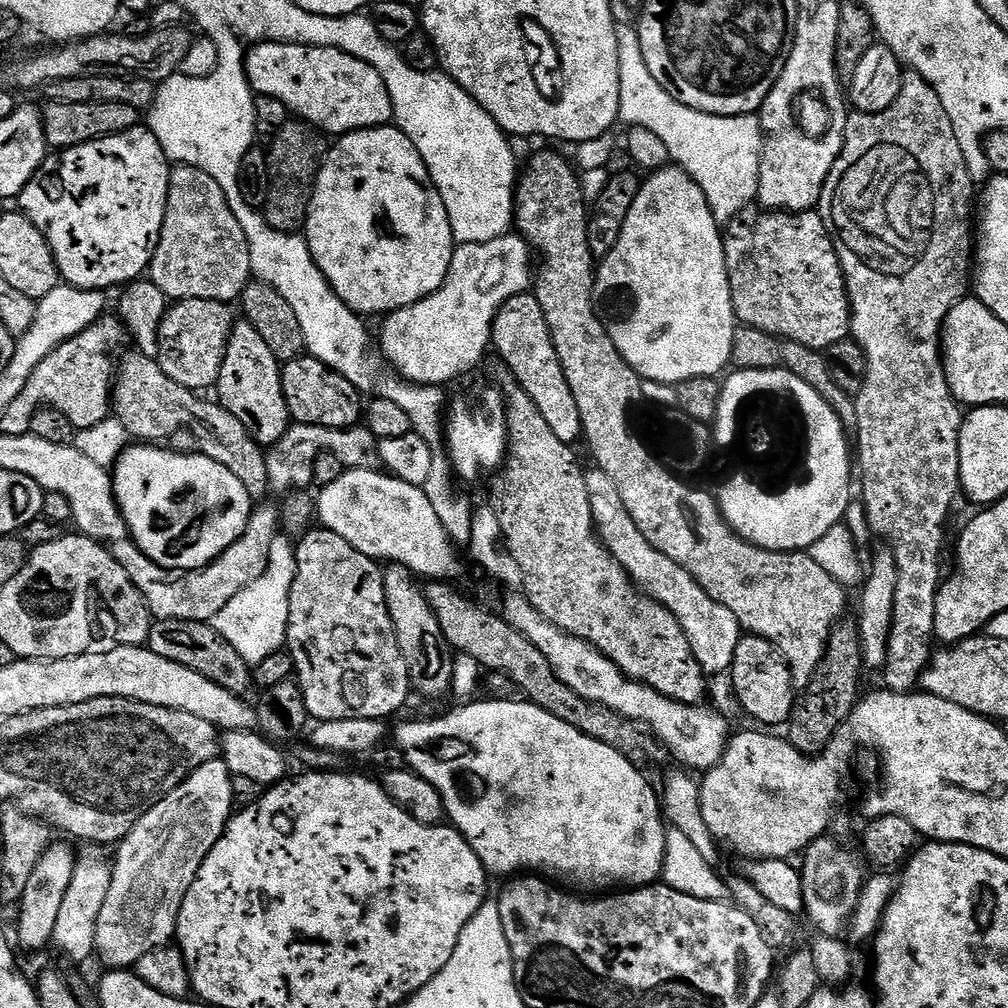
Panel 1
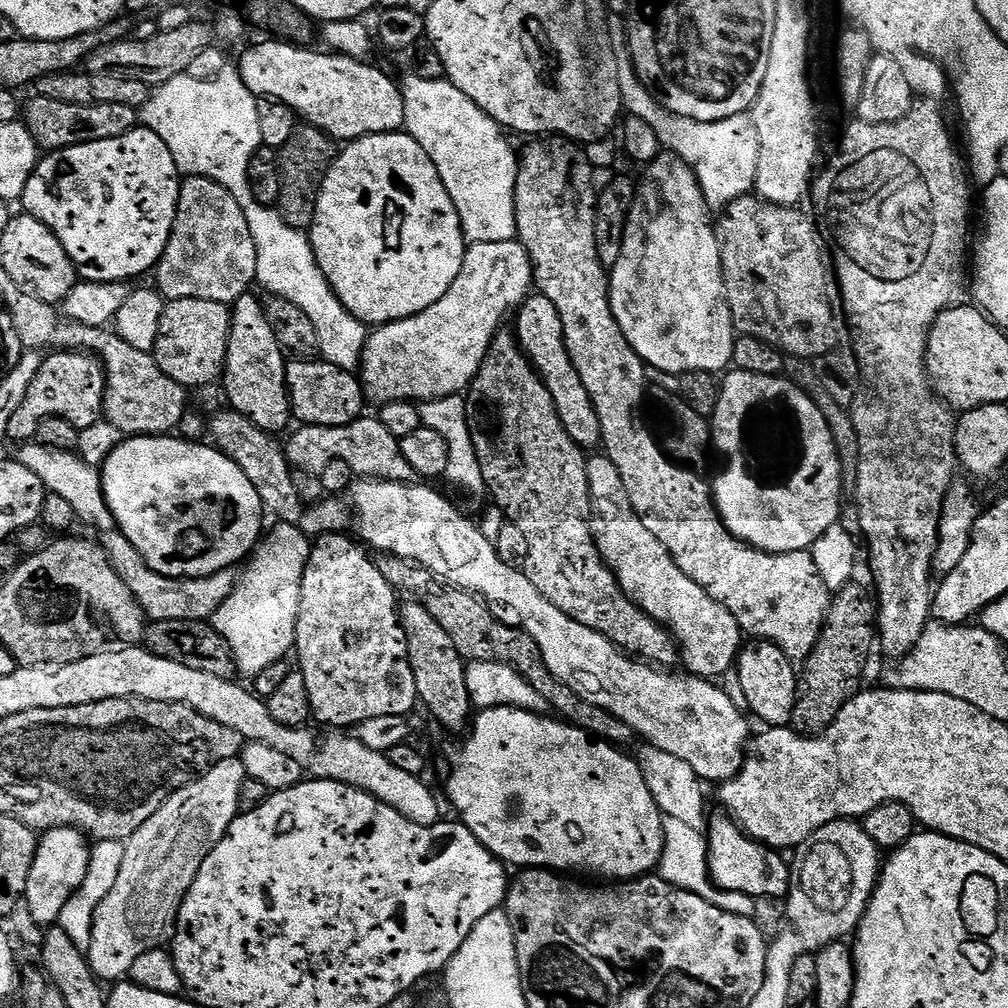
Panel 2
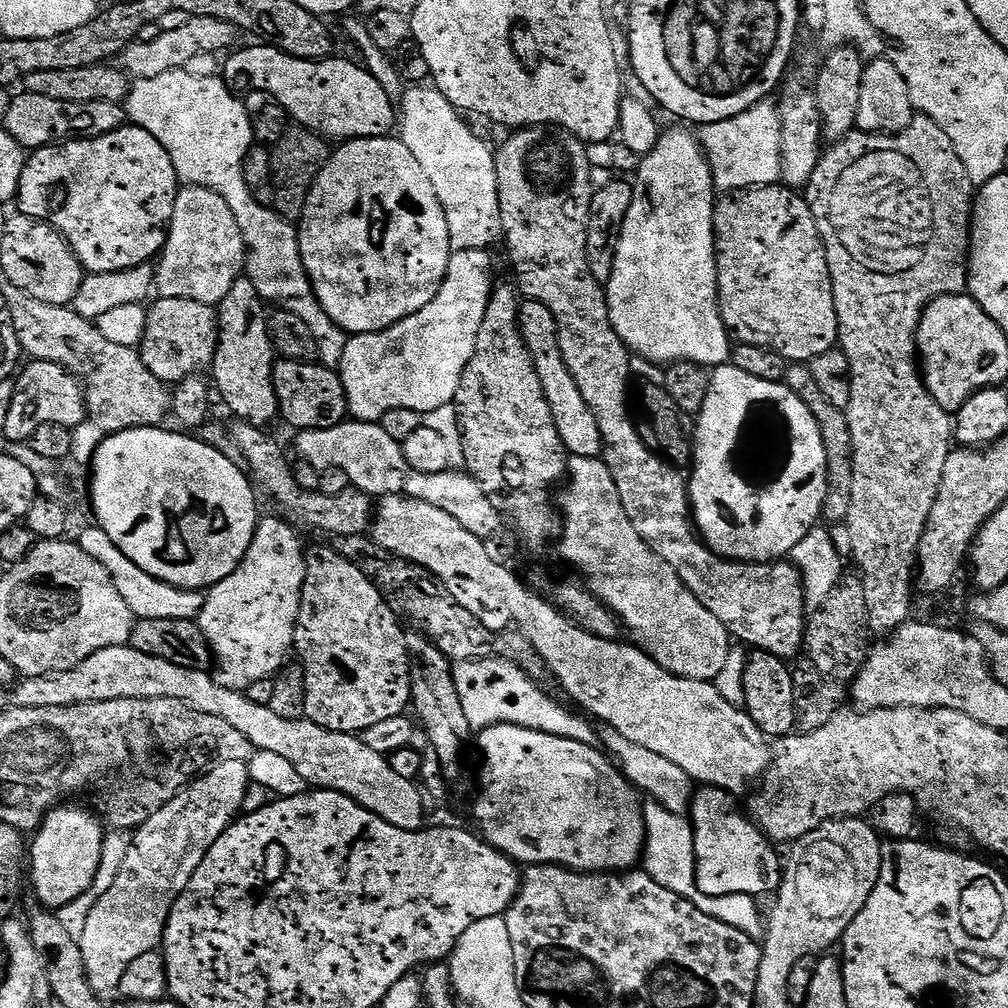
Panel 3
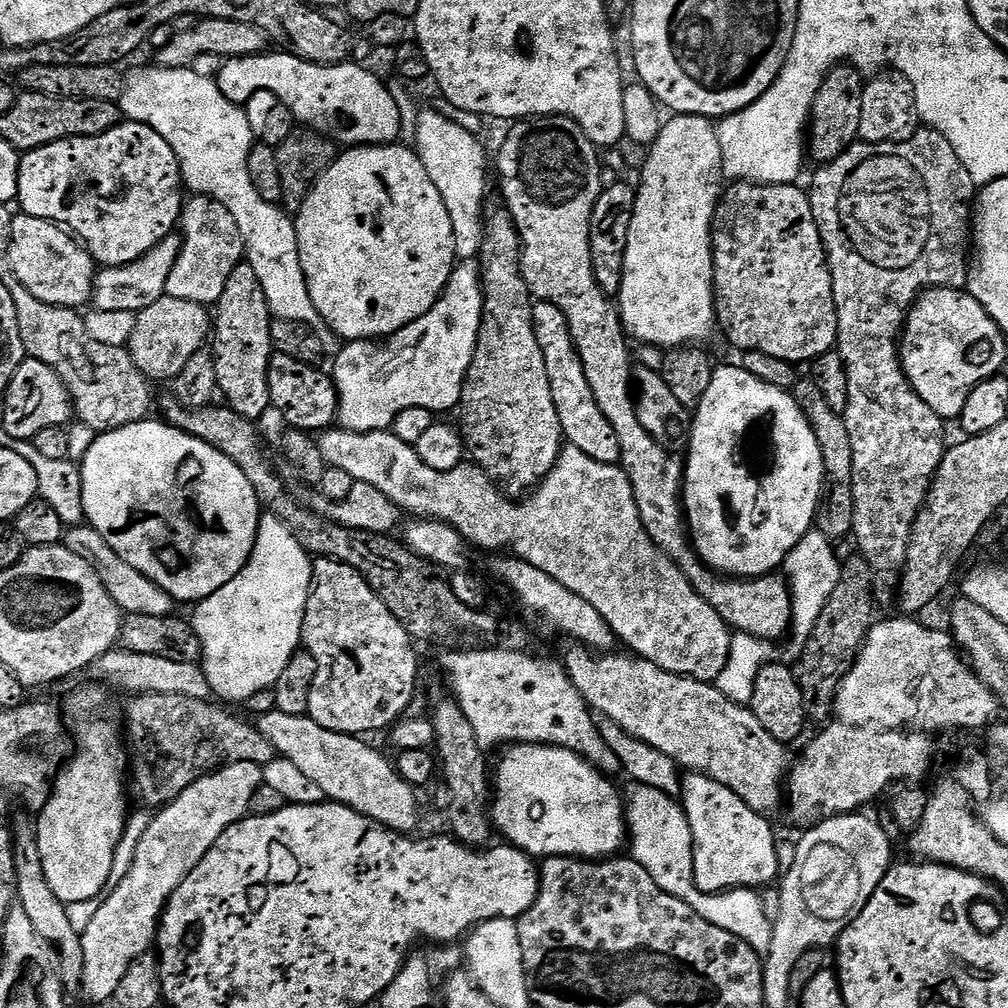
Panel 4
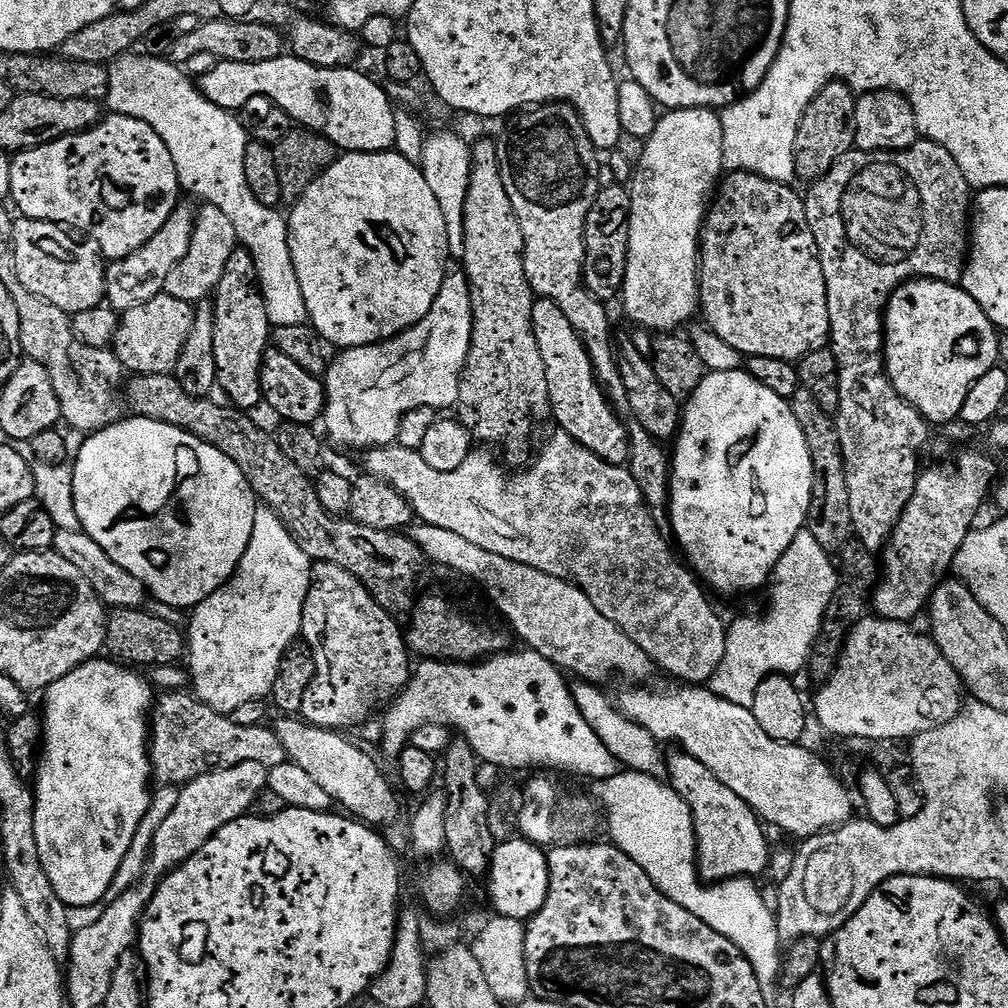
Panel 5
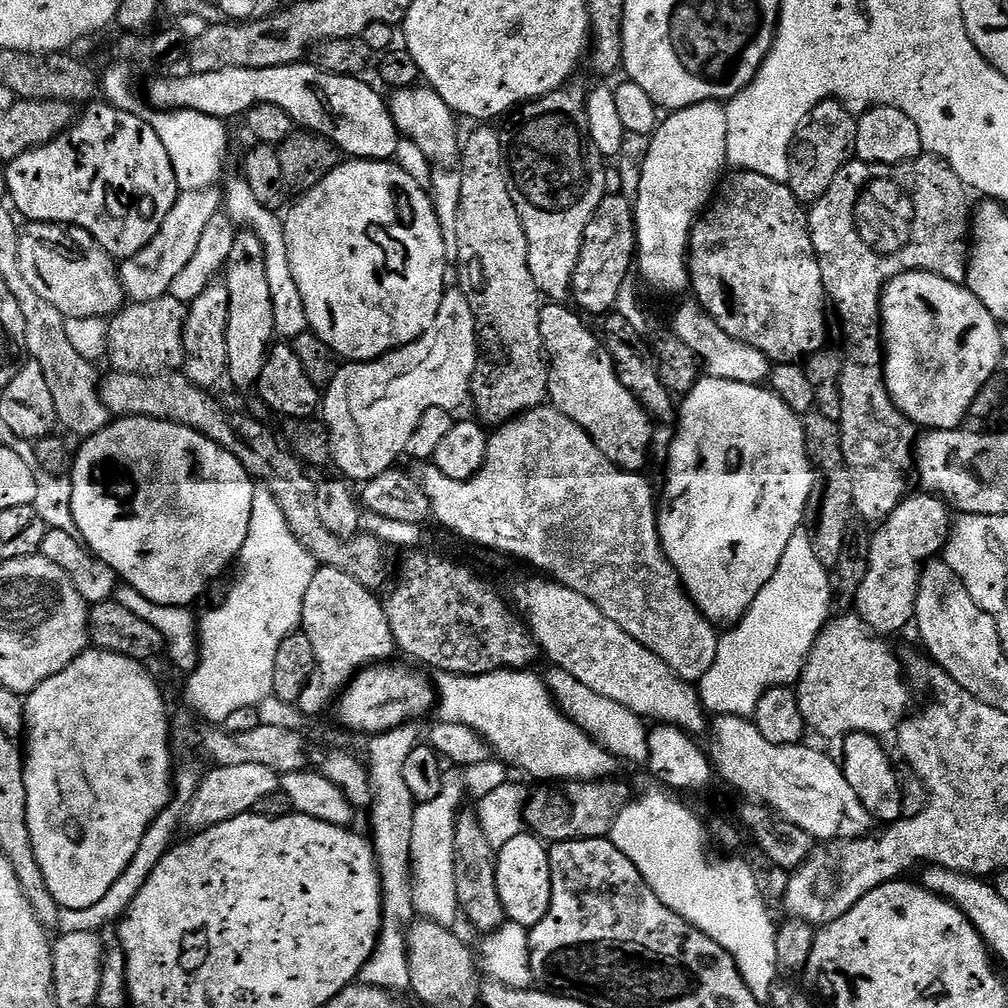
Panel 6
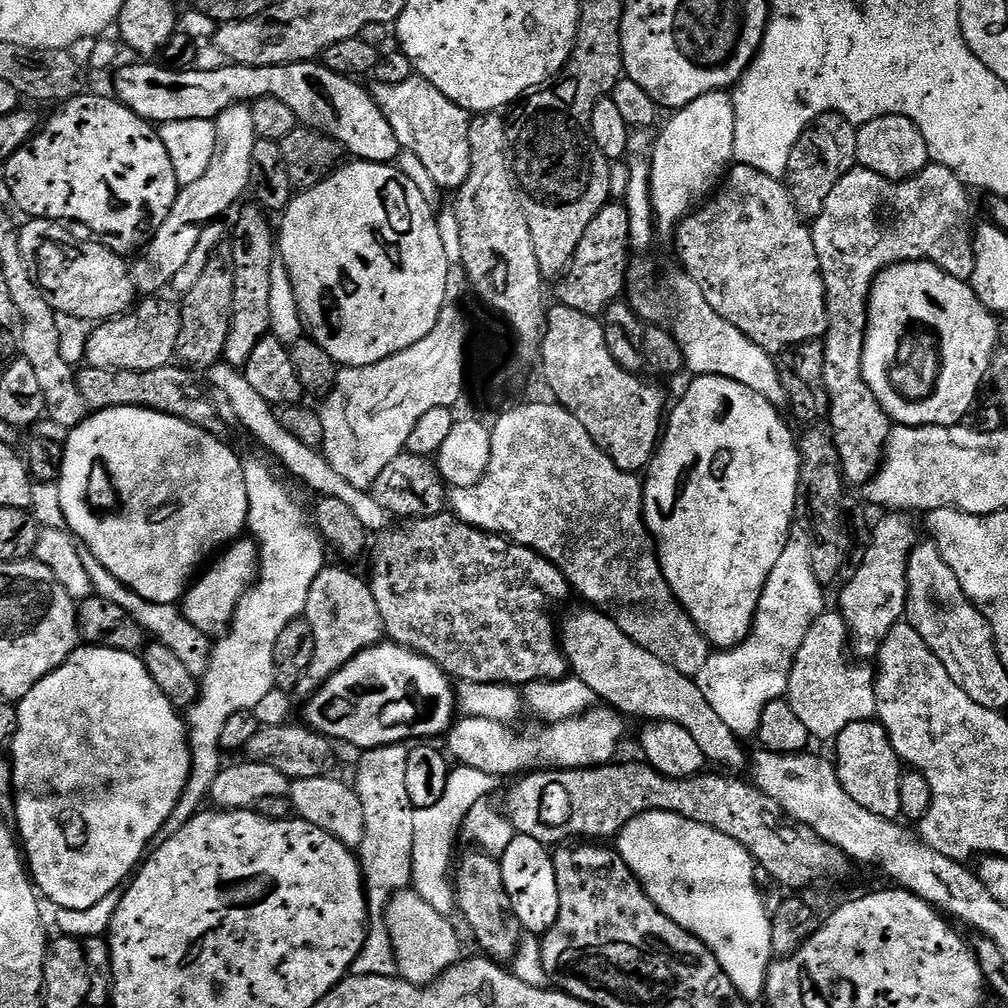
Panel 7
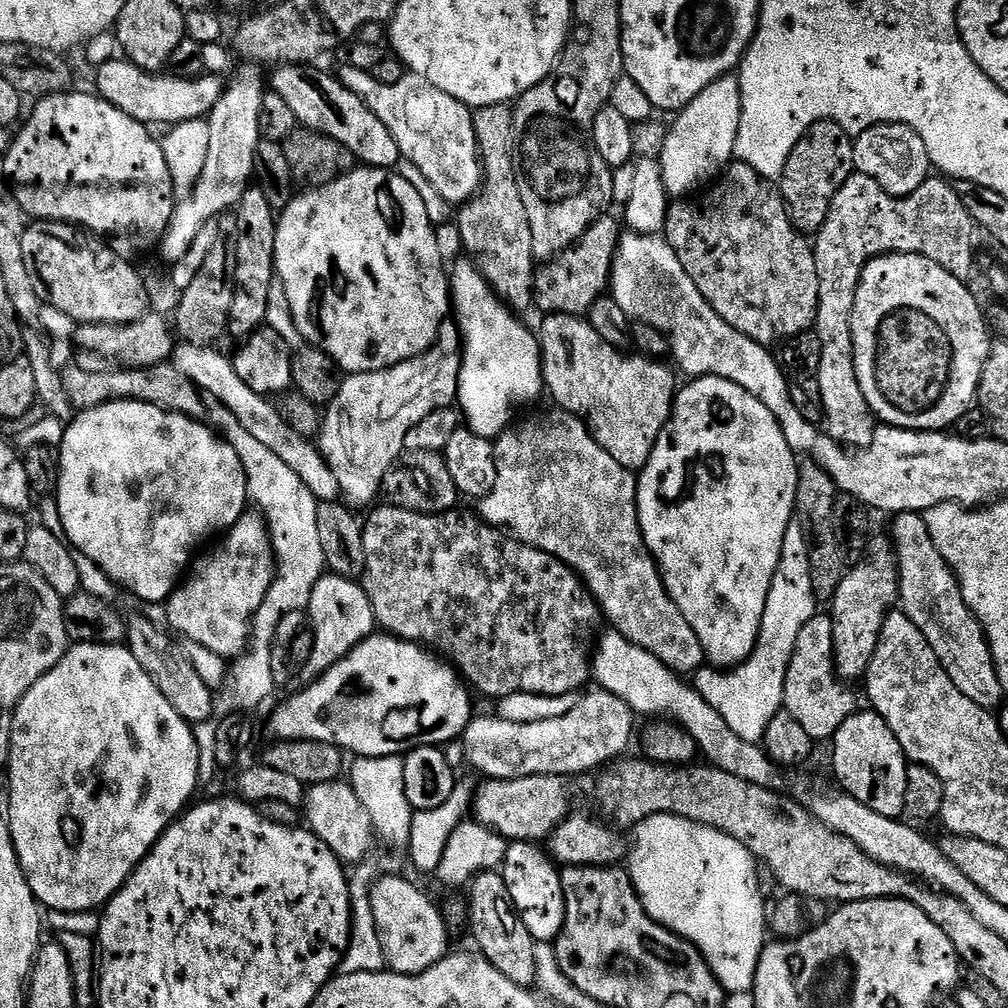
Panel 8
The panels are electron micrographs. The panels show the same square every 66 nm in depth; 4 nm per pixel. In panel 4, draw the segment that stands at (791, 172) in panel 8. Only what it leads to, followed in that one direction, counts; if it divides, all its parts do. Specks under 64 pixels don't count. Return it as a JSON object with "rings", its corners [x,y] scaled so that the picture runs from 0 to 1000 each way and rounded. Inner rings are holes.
{"rings":[[[838,62],[822,71],[806,102],[804,126],[800,131],[800,147],[806,150],[811,164],[816,165],[832,157],[840,147],[850,142],[855,117],[855,93],[858,76]]]}

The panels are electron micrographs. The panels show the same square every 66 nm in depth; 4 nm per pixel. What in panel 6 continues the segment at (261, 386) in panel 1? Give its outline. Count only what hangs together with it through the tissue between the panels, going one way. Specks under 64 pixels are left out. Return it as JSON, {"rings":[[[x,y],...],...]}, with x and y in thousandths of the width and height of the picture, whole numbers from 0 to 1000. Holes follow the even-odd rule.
{"rings":[[[249,228],[235,229],[228,256],[222,261],[220,279],[227,286],[227,317],[223,325],[224,373],[238,385],[255,380],[262,355],[272,337],[272,300],[268,300],[268,284],[264,280],[262,241]]]}

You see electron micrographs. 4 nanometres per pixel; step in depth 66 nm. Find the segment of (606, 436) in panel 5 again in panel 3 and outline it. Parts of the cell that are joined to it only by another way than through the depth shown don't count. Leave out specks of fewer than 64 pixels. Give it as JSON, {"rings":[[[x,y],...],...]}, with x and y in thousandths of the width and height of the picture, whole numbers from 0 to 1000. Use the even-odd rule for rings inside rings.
{"rings":[[[521,297],[517,301],[516,330],[521,343],[524,344],[524,350],[528,353],[534,375],[538,379],[542,399],[546,399],[546,407],[550,411],[550,419],[554,423],[554,431],[558,435],[561,446],[567,452],[594,453],[599,446],[597,427],[593,427],[593,419],[585,403],[581,403],[581,395],[577,395],[577,387],[573,387],[573,379],[569,379],[558,355],[552,316],[546,312],[546,308],[542,308],[542,304],[538,304],[538,300]]]}

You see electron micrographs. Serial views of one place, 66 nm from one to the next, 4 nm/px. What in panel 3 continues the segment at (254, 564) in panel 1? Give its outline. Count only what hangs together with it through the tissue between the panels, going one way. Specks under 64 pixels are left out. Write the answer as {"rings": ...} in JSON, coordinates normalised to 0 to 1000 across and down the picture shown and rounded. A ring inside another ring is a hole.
{"rings":[[[97,522],[83,524],[77,533],[77,539],[93,558],[99,558],[109,569],[109,573],[117,581],[117,589],[125,593],[125,601],[129,601],[131,610],[136,615],[149,613],[173,613],[174,615],[194,615],[202,600],[203,588],[193,583],[174,583],[141,565],[141,562],[133,562],[125,550],[109,536],[109,530]]]}

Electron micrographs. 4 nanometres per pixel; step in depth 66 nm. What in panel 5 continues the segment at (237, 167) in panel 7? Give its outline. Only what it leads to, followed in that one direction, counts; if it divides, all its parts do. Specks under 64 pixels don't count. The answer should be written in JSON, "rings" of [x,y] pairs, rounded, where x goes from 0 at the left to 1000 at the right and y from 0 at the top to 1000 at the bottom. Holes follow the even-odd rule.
{"rings":[[[186,200],[175,203],[175,207],[169,212],[165,224],[145,240],[133,252],[129,252],[120,258],[110,259],[105,266],[105,295],[106,305],[117,311],[129,308],[133,304],[141,304],[141,300],[149,300],[149,296],[160,293],[163,290],[165,276],[169,276],[169,268],[185,256],[185,248],[188,248],[188,236],[192,232],[194,223],[194,210]]]}

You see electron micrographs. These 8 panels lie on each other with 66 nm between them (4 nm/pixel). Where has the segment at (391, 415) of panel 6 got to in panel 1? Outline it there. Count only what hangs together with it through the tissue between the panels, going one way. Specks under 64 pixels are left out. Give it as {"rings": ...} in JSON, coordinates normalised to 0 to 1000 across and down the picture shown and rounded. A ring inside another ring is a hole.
{"rings":[[[505,232],[490,236],[486,240],[457,242],[448,251],[444,275],[436,288],[399,308],[388,311],[380,318],[382,321],[377,329],[376,352],[409,381],[444,383],[447,377],[452,377],[455,373],[462,372],[467,365],[475,363],[480,348],[485,348],[488,339],[488,320],[494,308],[507,294],[521,293],[529,282],[530,250],[519,234]]]}

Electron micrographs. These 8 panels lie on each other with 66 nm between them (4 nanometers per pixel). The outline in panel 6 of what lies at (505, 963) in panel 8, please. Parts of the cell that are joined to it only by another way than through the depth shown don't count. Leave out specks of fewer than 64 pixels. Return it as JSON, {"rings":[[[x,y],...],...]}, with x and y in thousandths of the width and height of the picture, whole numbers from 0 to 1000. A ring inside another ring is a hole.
{"rings":[[[457,805],[452,811],[452,822],[450,823],[450,868],[453,872],[454,895],[459,908],[468,912],[470,920],[476,927],[492,924],[502,915],[498,891],[494,885],[494,871],[492,870],[492,850],[494,845],[488,841],[486,832],[482,829],[482,823],[478,823],[478,817],[471,805]]]}

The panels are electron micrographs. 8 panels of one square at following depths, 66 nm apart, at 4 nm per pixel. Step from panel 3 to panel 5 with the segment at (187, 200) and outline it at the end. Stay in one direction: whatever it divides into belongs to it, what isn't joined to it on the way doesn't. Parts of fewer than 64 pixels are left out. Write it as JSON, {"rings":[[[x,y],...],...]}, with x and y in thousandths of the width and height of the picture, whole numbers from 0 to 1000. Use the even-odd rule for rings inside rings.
{"rings":[[[202,202],[194,210],[192,232],[188,236],[188,248],[185,248],[185,256],[169,268],[169,276],[165,276],[163,290],[173,296],[181,296],[181,300],[193,303],[197,299],[205,299],[213,291],[216,280],[220,280],[220,268],[224,268],[224,260],[228,260],[228,252],[236,244],[232,220],[220,212],[211,202]]]}

